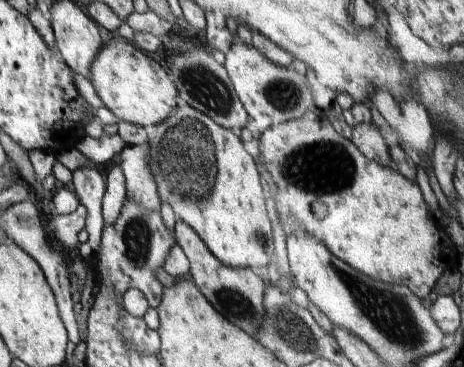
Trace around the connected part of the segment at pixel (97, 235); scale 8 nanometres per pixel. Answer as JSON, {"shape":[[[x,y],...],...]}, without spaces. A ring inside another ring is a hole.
{"shape":[[[90,160],[88,162],[90,166],[82,166],[72,172],[75,195],[88,212],[85,229],[89,238],[79,245],[80,255],[86,260],[96,254],[102,244],[102,200],[106,192],[106,180],[101,168],[95,167]]]}

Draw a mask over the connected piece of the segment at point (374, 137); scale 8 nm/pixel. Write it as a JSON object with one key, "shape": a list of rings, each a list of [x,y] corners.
{"shape":[[[373,122],[356,124],[352,130],[351,141],[368,160],[376,160],[380,166],[395,168],[388,154],[389,145],[384,142],[384,138]]]}

